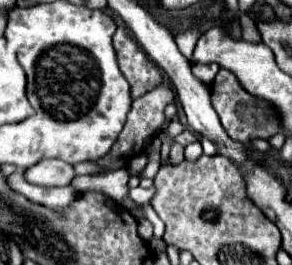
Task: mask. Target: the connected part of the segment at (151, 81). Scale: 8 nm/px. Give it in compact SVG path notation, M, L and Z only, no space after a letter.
M119 25L113 35L113 47L117 51L119 67L131 85L133 99L163 81L163 73L159 71L159 67L151 63L147 53L139 47L139 43L129 35L123 25Z

